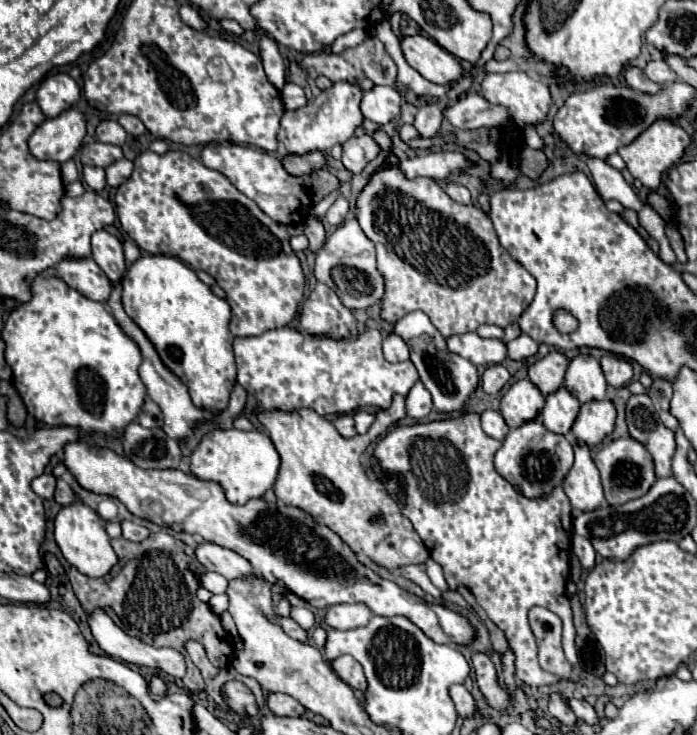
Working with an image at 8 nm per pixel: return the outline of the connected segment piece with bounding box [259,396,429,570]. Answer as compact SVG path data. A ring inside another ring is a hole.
M395 396L387 410L377 412L377 420L373 424L377 430L369 430L363 436L357 434L353 438L343 438L329 420L309 408L301 408L293 414L277 410L259 414L259 422L271 434L281 456L281 468L275 482L277 500L311 514L313 520L339 534L353 552L365 554L387 570L399 570L411 564L423 566L429 558L429 550L421 544L413 524L409 524L409 520L401 514L399 502L385 490L383 482L367 476L359 458L375 436L381 436L391 424L405 416L405 398ZM377 516L383 516L385 520L379 522Z

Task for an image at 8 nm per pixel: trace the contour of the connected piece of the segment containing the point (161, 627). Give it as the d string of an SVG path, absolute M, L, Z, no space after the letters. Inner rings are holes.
M155 532L143 542L129 542L125 538L111 540L113 550L119 556L119 566L105 578L89 578L81 574L77 568L69 570L69 580L73 584L73 592L79 598L81 606L87 610L103 608L111 618L115 616L115 624L121 626L127 634L157 646L157 648L175 648L185 656L187 674L183 676L183 684L191 694L205 690L205 682L191 662L185 650L185 642L189 638L201 642L209 654L209 660L231 660L233 646L229 642L229 634L221 626L219 616L207 608L209 604L197 598L199 580L191 570L193 558L183 552L183 542L165 532Z

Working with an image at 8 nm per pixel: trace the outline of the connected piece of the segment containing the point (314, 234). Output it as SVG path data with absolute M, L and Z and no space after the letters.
M315 216L307 218L305 220L305 236L309 238L309 250L307 252L319 250L323 246L323 242L325 242L325 226L323 226L323 222L317 220Z

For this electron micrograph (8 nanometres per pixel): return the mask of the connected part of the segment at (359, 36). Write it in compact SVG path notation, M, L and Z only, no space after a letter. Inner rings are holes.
M355 28L353 32L347 32L347 34L339 36L339 38L335 40L335 44L331 46L331 50L333 50L333 52L343 52L345 48L353 48L353 46L361 44L365 38L367 38L367 32L361 30L361 28Z

